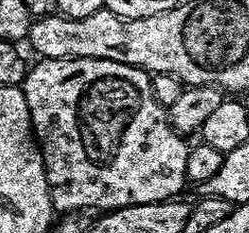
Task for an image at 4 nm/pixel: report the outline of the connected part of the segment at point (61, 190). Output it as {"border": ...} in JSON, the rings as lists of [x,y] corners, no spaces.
{"border":[[[45,58],[37,61],[39,64],[29,69],[26,79],[20,87],[24,98],[28,102],[28,114],[30,126],[34,129],[34,139],[37,140],[42,154],[42,161],[46,167],[46,181],[50,187],[50,200],[54,204],[55,213],[58,214],[82,214],[85,208],[98,208],[97,210],[109,210],[111,208],[123,208],[133,204],[144,202],[164,202],[183,195],[182,187],[187,187],[186,171],[188,170],[188,140],[183,133],[178,132],[170,125],[170,117],[167,109],[156,98],[152,90],[151,73],[142,68],[128,66],[111,60],[93,60],[92,58],[76,58],[75,60],[48,60]]]}

